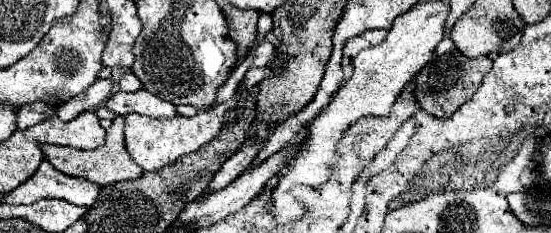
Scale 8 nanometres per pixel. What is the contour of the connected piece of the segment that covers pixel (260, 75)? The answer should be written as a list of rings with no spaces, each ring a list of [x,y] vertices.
[[[250,67],[244,77],[246,77],[246,83],[250,83],[250,87],[254,87],[254,85],[258,85],[258,83],[260,83],[264,77],[268,77],[268,75],[270,75],[270,69],[266,69],[266,67],[262,67],[262,69]]]

